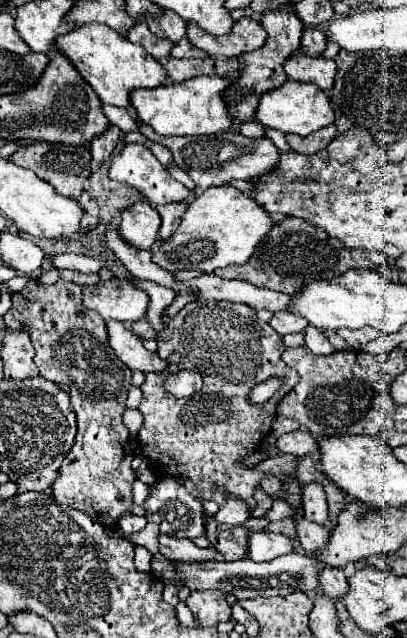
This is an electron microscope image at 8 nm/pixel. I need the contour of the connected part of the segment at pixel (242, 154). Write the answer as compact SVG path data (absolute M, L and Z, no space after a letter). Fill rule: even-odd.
M137 119L137 131L147 137L149 141L157 141L163 147L167 147L177 163L177 167L185 169L187 175L195 181L197 185L197 195L203 193L209 187L225 185L235 179L251 179L261 173L273 171L279 161L279 149L273 145L271 139L259 137L259 139L247 139L243 137L237 129L229 129L225 133L217 135L205 135L205 137L161 137L149 129L143 121Z

